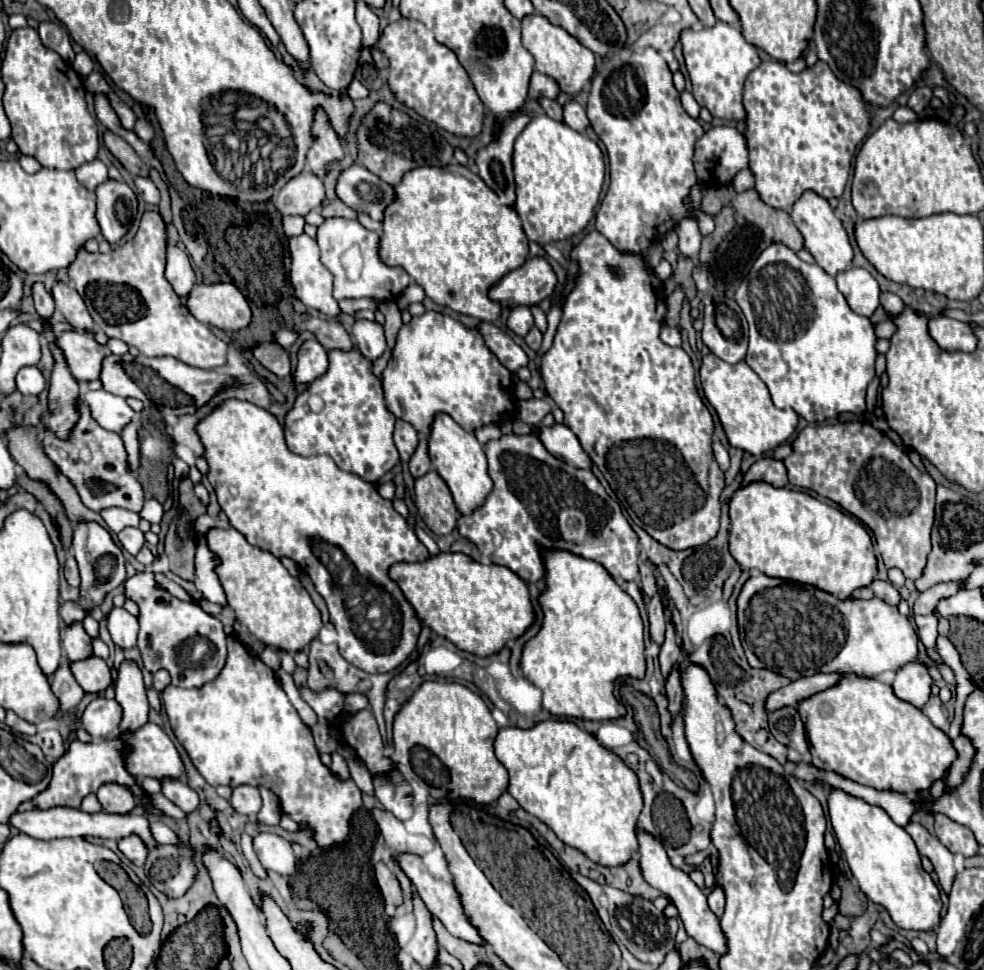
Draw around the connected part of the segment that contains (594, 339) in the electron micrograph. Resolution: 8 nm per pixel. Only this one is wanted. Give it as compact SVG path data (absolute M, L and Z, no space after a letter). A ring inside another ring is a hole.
M596 230L590 232L580 242L580 246L574 248L572 258L578 260L578 264L580 264L580 278L578 278L574 290L566 298L566 304L564 304L564 310L562 310L562 320L560 320L558 330L556 330L556 336L554 336L554 344L542 356L540 372L542 372L544 388L550 394L550 398L558 404L558 408L564 412L564 424L574 434L578 434L582 447L590 455L592 462L600 468L600 472L604 474L604 478L608 480L608 484L612 486L612 490L616 492L620 504L626 508L626 512L634 520L634 524L638 524L640 528L644 528L654 540L662 542L664 546L670 546L672 550L686 550L686 548L704 546L718 532L720 504L722 504L720 502L720 494L724 490L724 472L718 468L716 458L712 454L714 422L712 422L712 416L710 416L708 408L704 406L704 402L698 396L698 390L696 390L696 384L694 384L696 370L694 370L688 354L682 348L672 348L672 346L668 346L668 344L664 344L660 340L660 328L662 328L662 320L664 320L662 308L664 308L664 296L666 296L664 294L664 286L654 276L654 272L650 268L646 268L642 256L624 256L624 254L620 254ZM610 266L618 268L624 276L622 278L614 278L614 274L610 272Z

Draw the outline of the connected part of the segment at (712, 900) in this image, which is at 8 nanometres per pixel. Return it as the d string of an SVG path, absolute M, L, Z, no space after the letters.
M716 886L716 888L710 892L710 896L708 896L708 904L710 904L710 908L714 910L714 914L722 916L722 912L724 912L724 902L726 902L724 890L722 890L722 886Z

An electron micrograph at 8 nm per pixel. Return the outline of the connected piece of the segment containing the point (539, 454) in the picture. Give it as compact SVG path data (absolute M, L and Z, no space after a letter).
M536 434L528 436L502 436L500 440L490 440L484 446L488 458L488 472L494 480L494 490L488 494L484 506L480 506L470 516L460 516L458 532L460 536L474 542L484 558L494 564L508 566L526 582L540 582L546 574L542 550L566 550L580 558L594 560L606 568L614 580L634 580L638 578L638 534L628 524L622 508L612 500L604 486L598 482L592 470L578 470L566 462L558 462Z

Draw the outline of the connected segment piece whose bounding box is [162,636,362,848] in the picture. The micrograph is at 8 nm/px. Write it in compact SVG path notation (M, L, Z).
M228 636L228 662L214 682L192 690L168 686L162 692L162 704L178 742L184 746L192 764L210 786L264 786L280 798L282 812L292 816L300 828L308 826L314 832L320 848L328 848L346 840L350 830L348 820L354 810L362 806L360 788L352 780L336 778L320 762L312 732L308 726L304 726L298 712L290 704L276 674L268 666L264 666L258 656L250 654L236 636Z

